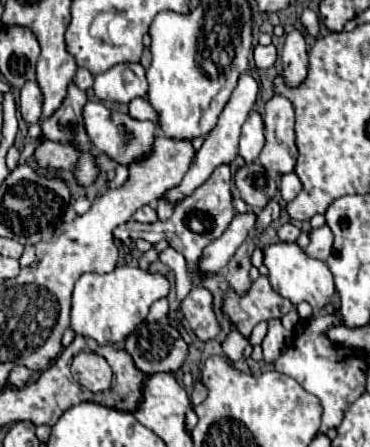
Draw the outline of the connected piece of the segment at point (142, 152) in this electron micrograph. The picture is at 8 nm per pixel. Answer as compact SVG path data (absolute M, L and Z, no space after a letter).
M87 103L83 109L83 119L85 119L85 129L89 133L91 143L95 145L97 151L105 153L107 157L111 157L115 163L129 167L133 161L141 161L149 155L149 149L153 147L153 137L155 137L155 129L145 129L141 121L131 119L129 115L123 115L119 111L111 111L107 109L103 103Z

